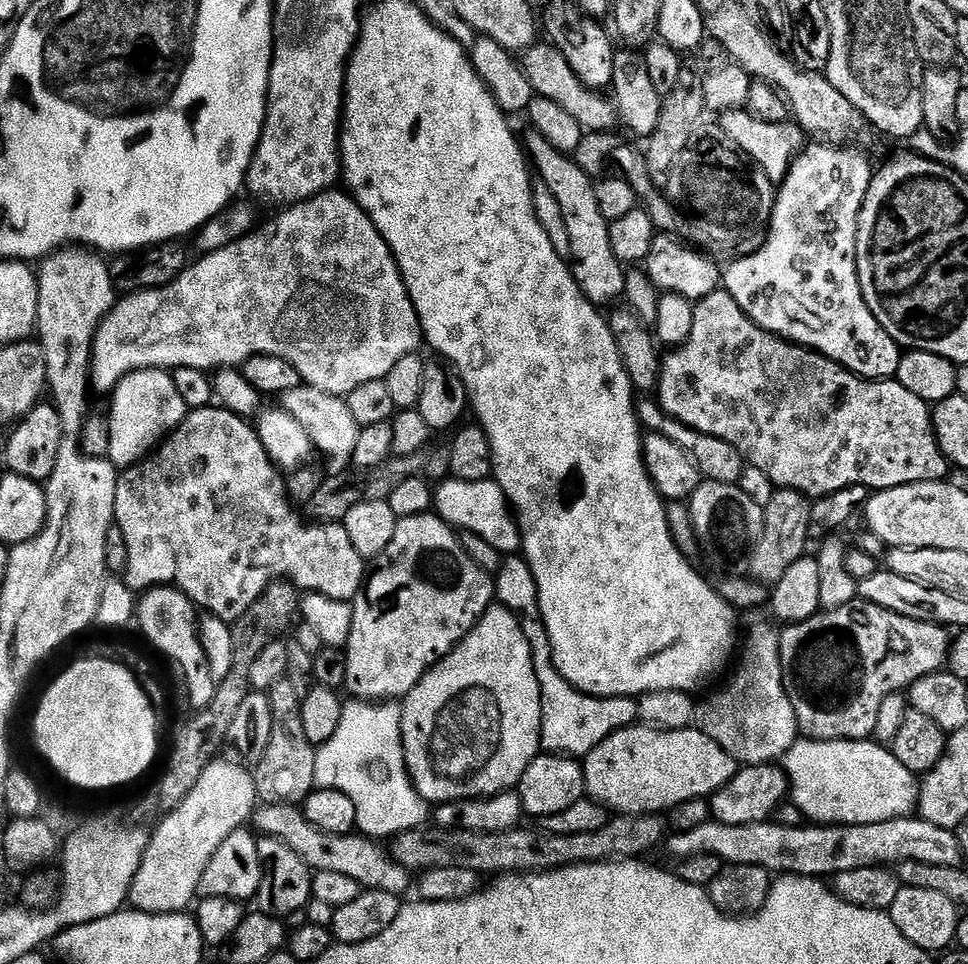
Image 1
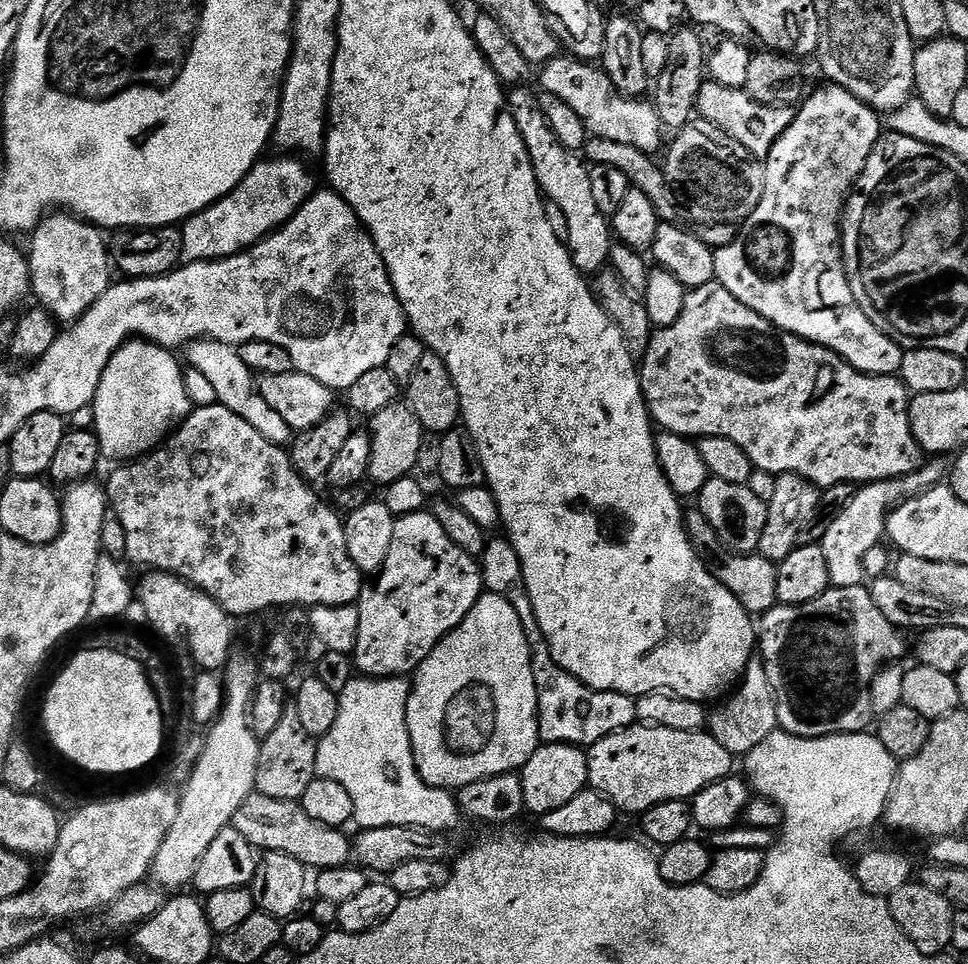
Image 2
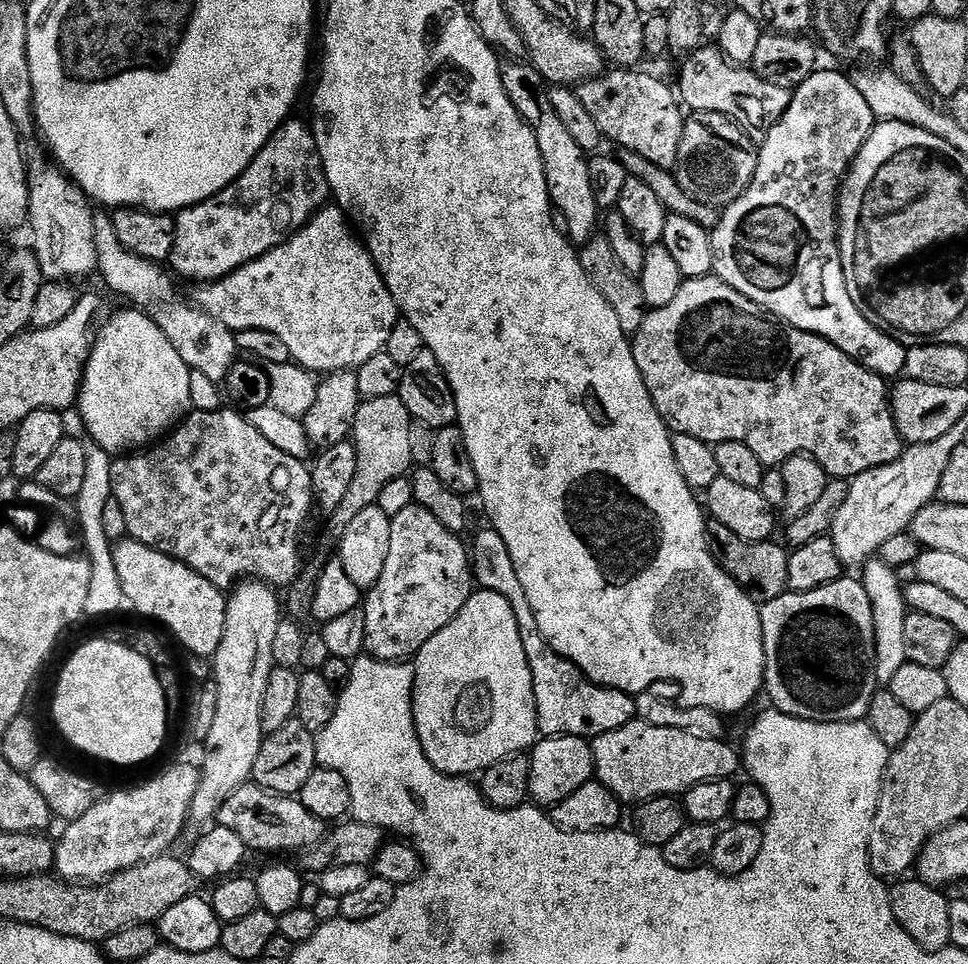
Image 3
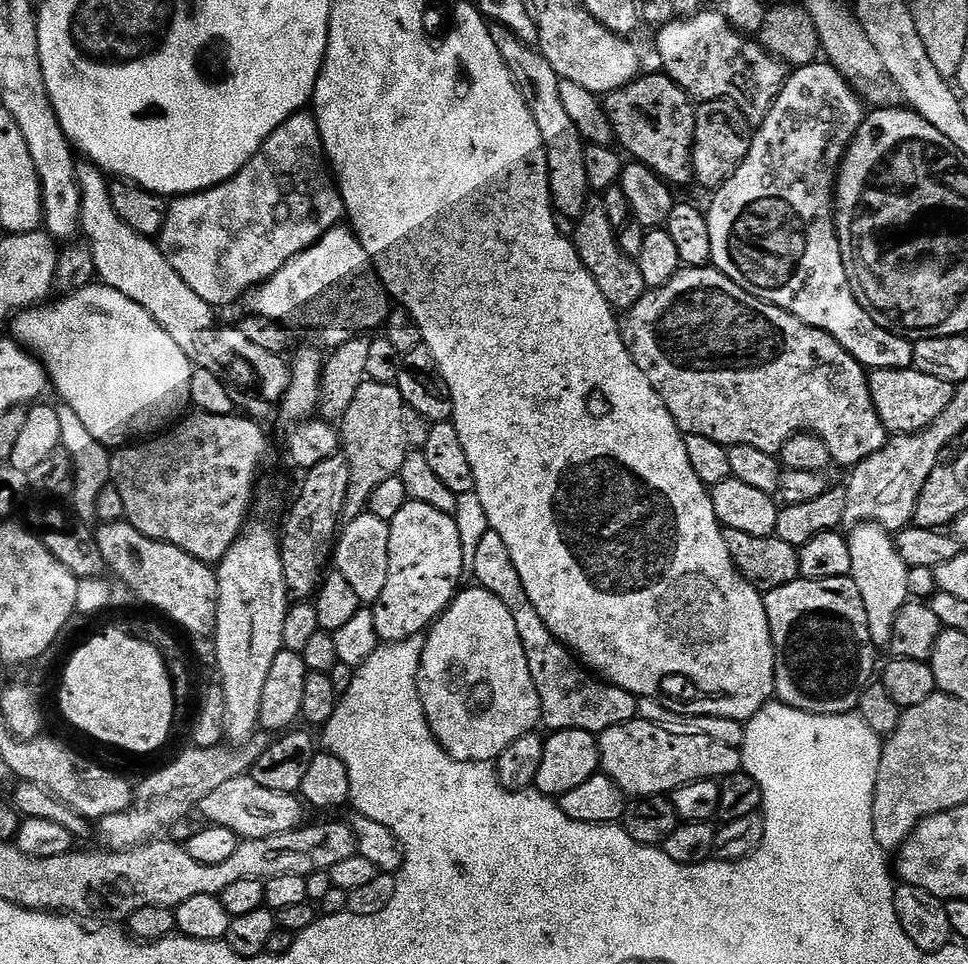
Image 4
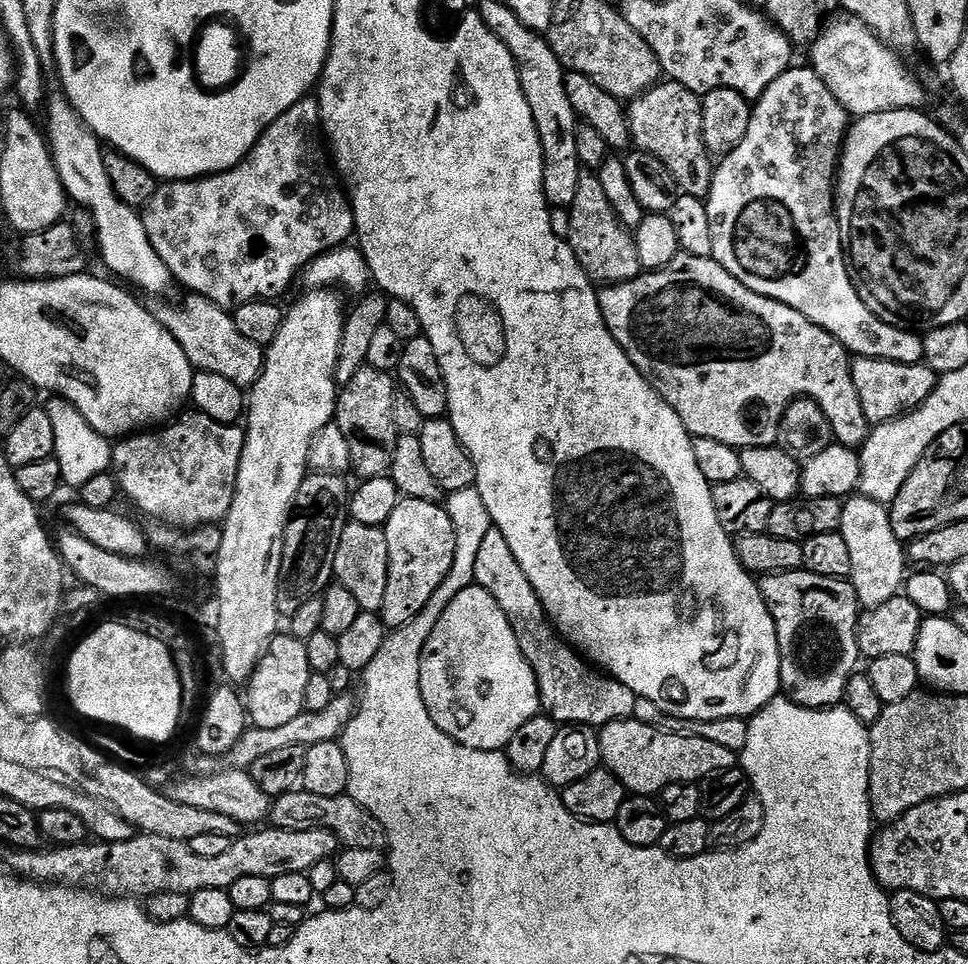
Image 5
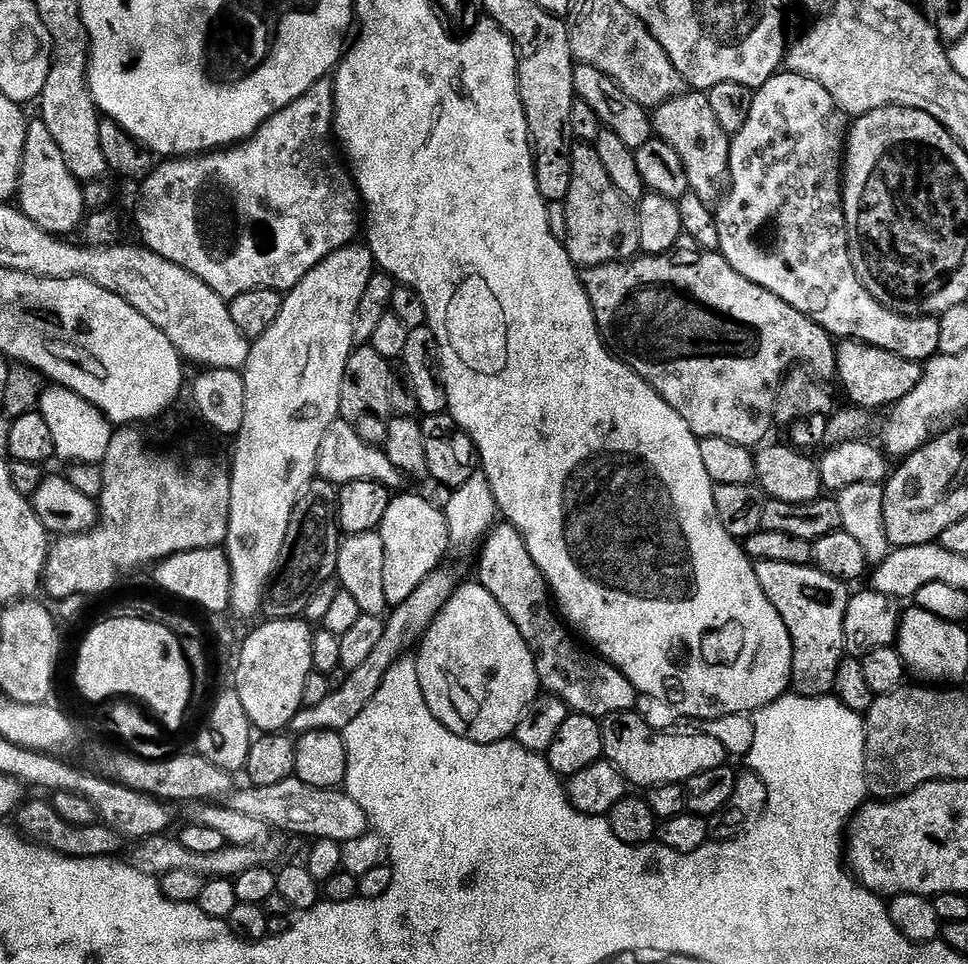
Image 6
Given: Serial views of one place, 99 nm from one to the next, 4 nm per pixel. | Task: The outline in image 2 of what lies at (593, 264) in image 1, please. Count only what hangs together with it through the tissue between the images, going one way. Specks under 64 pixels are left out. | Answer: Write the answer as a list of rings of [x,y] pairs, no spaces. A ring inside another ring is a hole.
[[[516,86],[507,93],[508,112],[518,126],[518,134],[522,134],[522,142],[526,142],[541,193],[566,214],[568,253],[574,266],[585,274],[595,274],[609,263],[612,255],[614,237],[609,217],[600,213],[594,203],[589,165],[582,159],[581,153],[566,150],[566,146],[558,142],[554,130],[550,130],[550,122],[546,122],[546,114],[542,114],[540,96],[530,89],[528,86]]]

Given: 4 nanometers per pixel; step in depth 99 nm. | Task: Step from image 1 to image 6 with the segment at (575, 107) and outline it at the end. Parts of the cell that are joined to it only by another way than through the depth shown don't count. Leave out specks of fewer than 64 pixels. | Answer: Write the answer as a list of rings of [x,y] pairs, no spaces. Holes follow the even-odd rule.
[[[700,90],[685,91],[683,96],[676,96],[662,106],[655,108],[651,113],[651,118],[653,133],[678,152],[678,158],[682,160],[682,166],[686,168],[689,189],[702,197],[712,198],[712,195],[720,188],[720,179],[723,181],[727,177],[732,142],[730,134],[722,130],[722,126],[719,125],[718,118],[715,117],[714,110],[710,107],[707,95]]]

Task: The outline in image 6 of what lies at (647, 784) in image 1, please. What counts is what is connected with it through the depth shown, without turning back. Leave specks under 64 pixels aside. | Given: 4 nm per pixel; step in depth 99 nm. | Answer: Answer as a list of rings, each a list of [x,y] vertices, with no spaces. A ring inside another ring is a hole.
[[[635,711],[619,712],[602,720],[603,759],[608,760],[624,775],[629,785],[647,790],[662,786],[662,782],[684,784],[694,774],[706,774],[706,770],[718,770],[729,763],[730,757],[722,742],[706,738],[693,731],[692,736],[683,736],[680,730],[659,732],[650,726]]]

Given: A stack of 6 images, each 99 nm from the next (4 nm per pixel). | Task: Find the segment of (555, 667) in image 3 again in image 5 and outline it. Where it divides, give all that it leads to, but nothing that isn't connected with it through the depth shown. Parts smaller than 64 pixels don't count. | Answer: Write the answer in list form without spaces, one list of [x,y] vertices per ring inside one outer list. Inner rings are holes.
[[[495,526],[490,534],[486,534],[478,550],[474,574],[476,584],[485,588],[490,598],[502,606],[502,614],[506,614],[506,622],[510,622],[510,630],[514,630],[514,638],[518,638],[518,646],[522,646],[522,654],[526,662],[530,662],[530,670],[534,670],[541,709],[551,720],[560,726],[588,724],[599,730],[610,722],[633,719],[634,702],[638,697],[632,693],[630,686],[622,686],[622,682],[593,667],[553,628],[534,586],[530,586],[530,578],[526,578],[526,570],[518,566],[514,550],[506,546],[506,538],[502,538]]]

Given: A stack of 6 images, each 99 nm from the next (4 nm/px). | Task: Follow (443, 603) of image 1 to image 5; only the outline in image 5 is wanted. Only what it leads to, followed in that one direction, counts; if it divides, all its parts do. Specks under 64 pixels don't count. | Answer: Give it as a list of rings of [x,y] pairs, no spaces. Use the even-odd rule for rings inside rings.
[[[404,498],[394,514],[390,514],[383,530],[390,550],[390,566],[386,578],[386,598],[378,615],[385,629],[391,630],[410,622],[410,618],[414,618],[414,614],[431,601],[434,590],[446,582],[446,574],[450,574],[450,566],[454,566],[454,522],[450,522],[447,507],[439,503]]]

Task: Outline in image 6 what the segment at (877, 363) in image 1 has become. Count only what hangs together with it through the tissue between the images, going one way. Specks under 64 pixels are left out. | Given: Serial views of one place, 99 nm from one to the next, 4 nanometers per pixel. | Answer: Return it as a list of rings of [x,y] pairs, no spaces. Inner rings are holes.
[[[784,70],[771,76],[761,88],[755,89],[750,106],[750,118],[746,118],[746,126],[742,126],[742,130],[738,130],[731,137],[732,145],[728,159],[727,179],[732,180],[732,185],[728,188],[728,197],[721,202],[720,208],[715,209],[718,242],[720,243],[719,253],[726,258],[726,262],[730,262],[730,266],[734,270],[738,270],[738,274],[742,274],[742,278],[750,278],[750,282],[770,290],[770,294],[782,298],[782,302],[794,306],[794,310],[809,316],[815,324],[822,326],[834,338],[861,340],[870,346],[890,350],[907,360],[927,362],[938,353],[939,319],[930,316],[902,316],[897,312],[890,311],[868,293],[866,286],[862,286],[862,282],[852,265],[850,250],[848,249],[848,231],[844,217],[844,190],[842,187],[842,161],[846,156],[846,141],[849,131],[849,117],[845,116],[840,107],[836,105],[834,98],[830,98],[830,94],[826,94],[826,89],[823,86],[818,86],[818,82],[814,82],[810,78]]]

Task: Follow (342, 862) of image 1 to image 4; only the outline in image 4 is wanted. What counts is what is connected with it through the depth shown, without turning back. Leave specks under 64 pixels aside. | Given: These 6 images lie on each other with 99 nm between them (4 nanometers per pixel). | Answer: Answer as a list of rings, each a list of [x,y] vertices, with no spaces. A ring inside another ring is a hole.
[[[250,774],[230,778],[230,782],[218,786],[218,790],[210,790],[210,794],[202,798],[198,812],[199,815],[205,816],[208,824],[234,830],[234,834],[241,840],[270,838],[270,834],[286,834],[301,827],[306,820],[305,805],[293,793],[266,790],[266,786],[258,786],[258,782],[254,782]]]

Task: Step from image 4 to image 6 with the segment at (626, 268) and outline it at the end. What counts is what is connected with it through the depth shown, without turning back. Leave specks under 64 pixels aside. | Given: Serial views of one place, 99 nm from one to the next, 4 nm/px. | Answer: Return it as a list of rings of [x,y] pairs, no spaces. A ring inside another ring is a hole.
[[[577,143],[572,149],[570,194],[566,194],[563,203],[566,214],[563,245],[577,269],[618,264],[641,255],[636,208],[614,190],[614,182],[610,182],[610,174],[606,174],[591,144]]]

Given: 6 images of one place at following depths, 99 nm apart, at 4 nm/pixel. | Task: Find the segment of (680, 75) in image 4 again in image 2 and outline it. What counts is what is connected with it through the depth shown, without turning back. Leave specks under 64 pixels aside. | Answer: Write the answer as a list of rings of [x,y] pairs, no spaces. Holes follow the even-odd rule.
[[[704,82],[701,90],[697,95],[695,111],[699,119],[708,120],[714,126],[726,130],[734,142],[742,142],[746,150],[754,159],[764,162],[767,161],[770,150],[782,134],[794,122],[796,117],[796,108],[792,106],[773,106],[771,104],[760,104],[750,98],[750,94],[743,88],[731,88],[725,84],[715,82]]]

